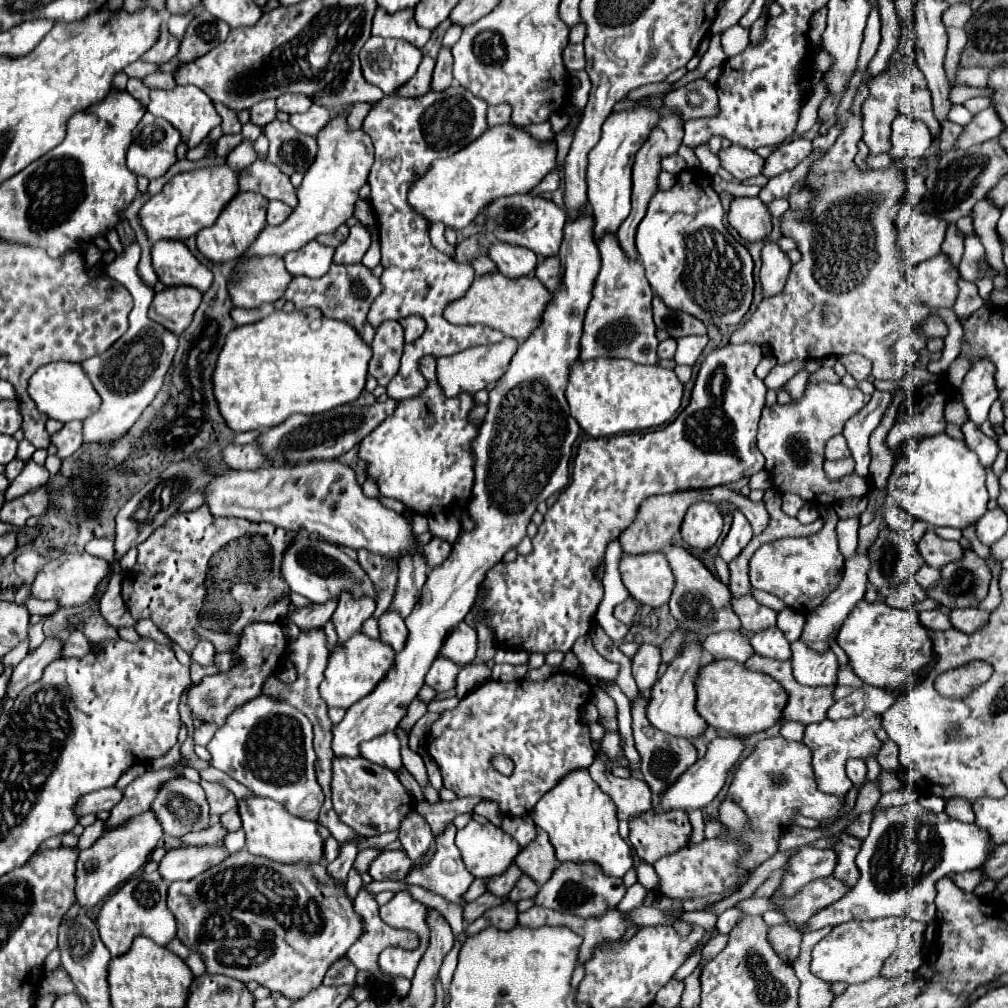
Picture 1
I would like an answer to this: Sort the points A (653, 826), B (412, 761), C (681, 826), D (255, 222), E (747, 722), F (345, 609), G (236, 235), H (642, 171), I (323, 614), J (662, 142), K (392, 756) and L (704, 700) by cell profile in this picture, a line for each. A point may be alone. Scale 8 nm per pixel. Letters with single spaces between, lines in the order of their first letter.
A C
B
D G
E L
F
H J
I
K

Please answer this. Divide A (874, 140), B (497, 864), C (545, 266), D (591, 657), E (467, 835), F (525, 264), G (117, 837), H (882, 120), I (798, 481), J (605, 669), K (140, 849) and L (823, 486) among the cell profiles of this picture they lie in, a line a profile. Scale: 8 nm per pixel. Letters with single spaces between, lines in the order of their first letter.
A H
B E
C
D J
F
G K
I L

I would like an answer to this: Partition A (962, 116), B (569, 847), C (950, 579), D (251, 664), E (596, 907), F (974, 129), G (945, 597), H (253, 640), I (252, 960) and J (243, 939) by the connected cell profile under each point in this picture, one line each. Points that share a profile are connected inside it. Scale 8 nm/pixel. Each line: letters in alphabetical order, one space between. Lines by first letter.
A
B
C G
D H
E
F
I J

